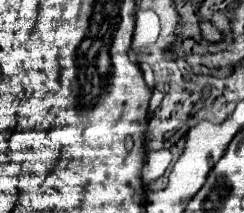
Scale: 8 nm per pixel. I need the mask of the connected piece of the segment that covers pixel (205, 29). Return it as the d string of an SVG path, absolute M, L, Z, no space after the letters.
M200 20L200 32L206 42L220 42L222 40L222 32L208 20Z

